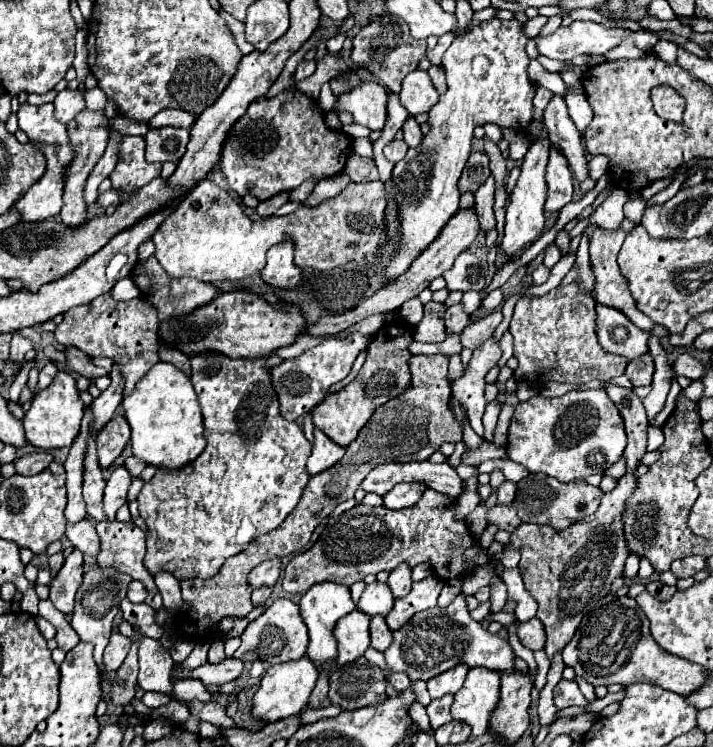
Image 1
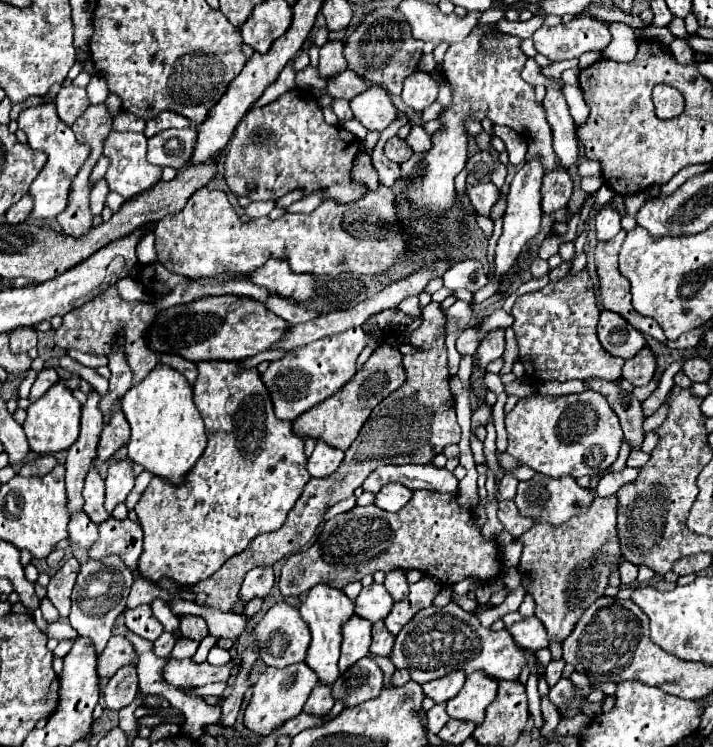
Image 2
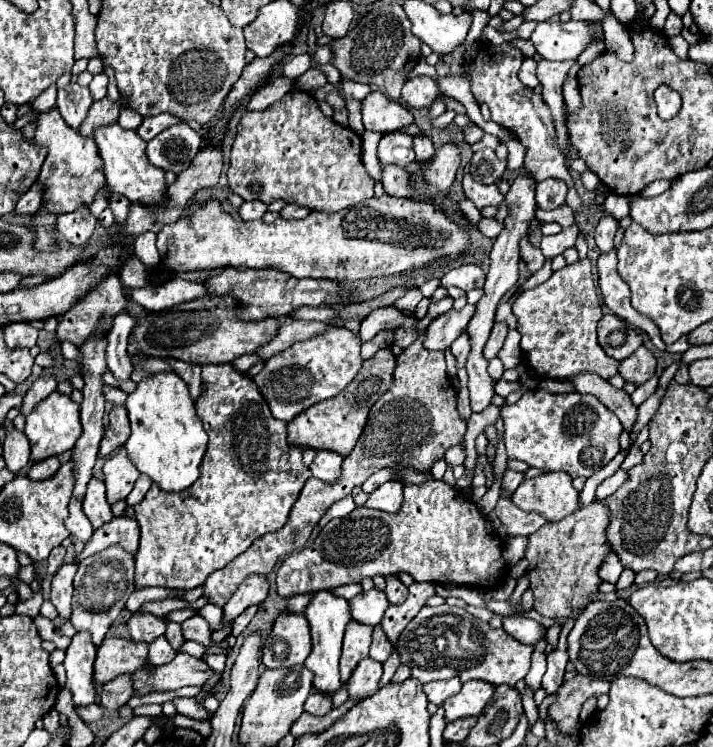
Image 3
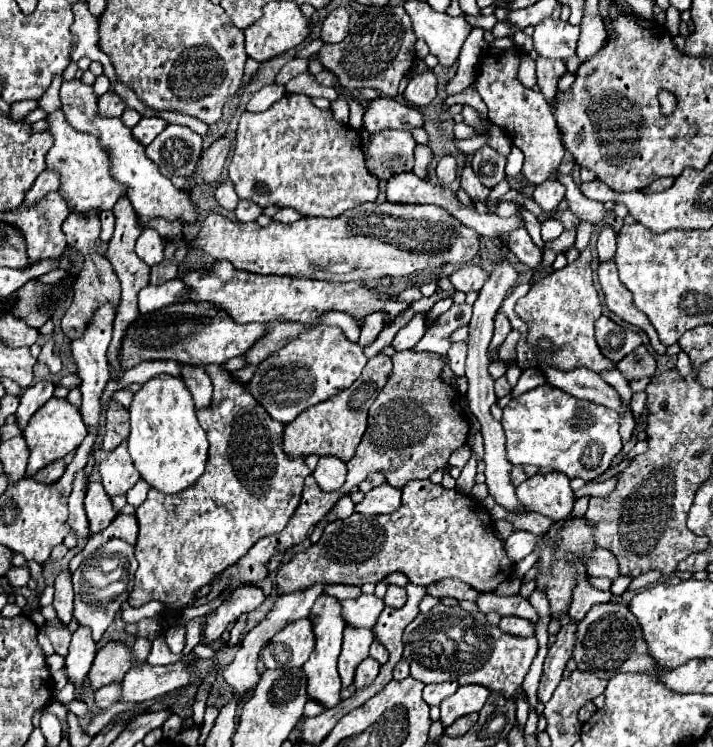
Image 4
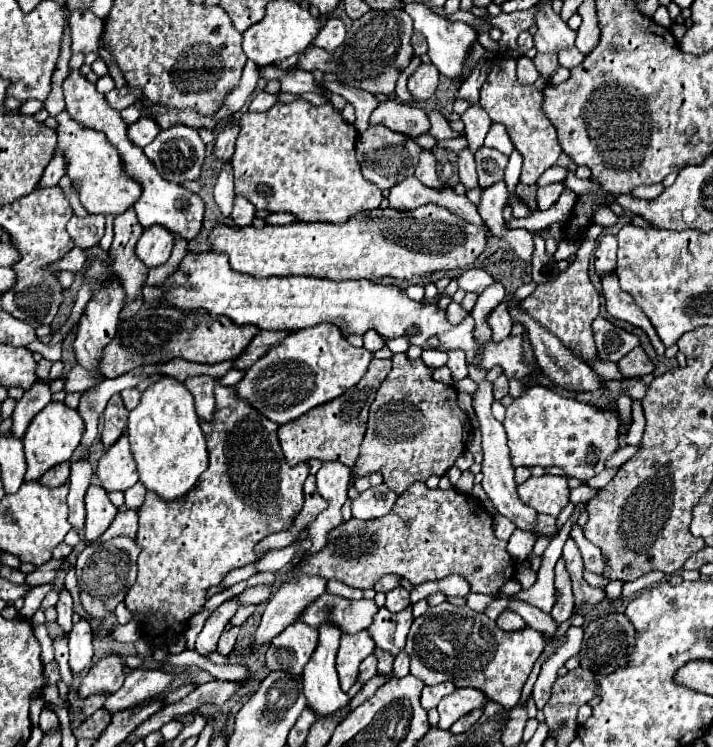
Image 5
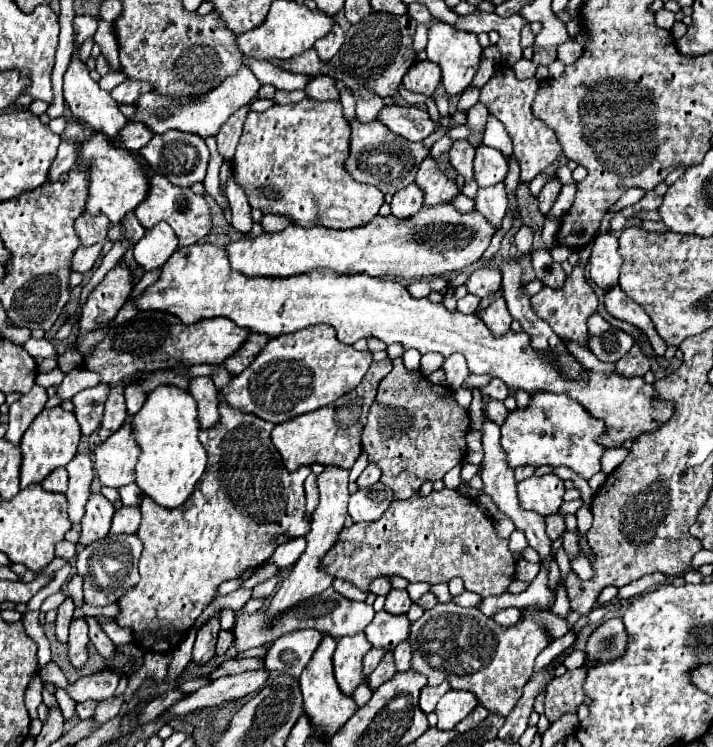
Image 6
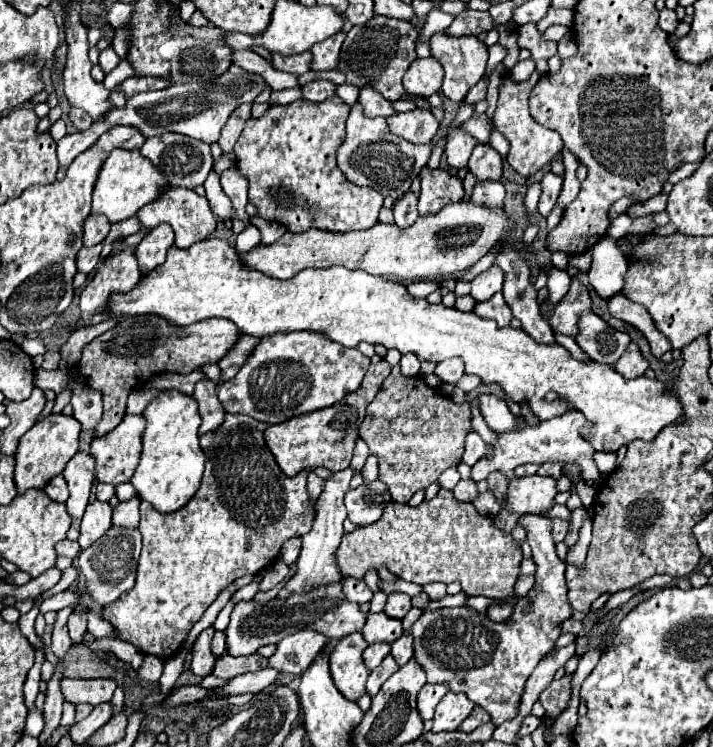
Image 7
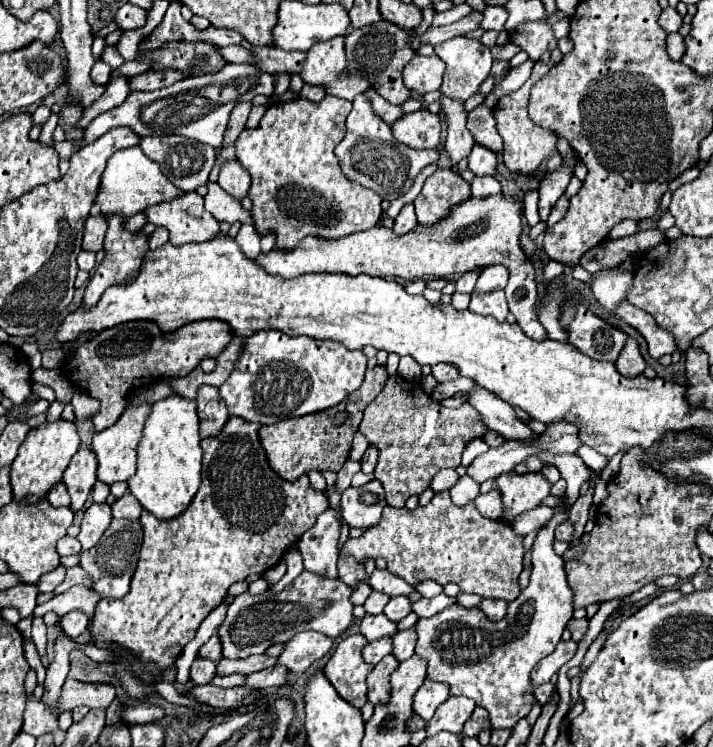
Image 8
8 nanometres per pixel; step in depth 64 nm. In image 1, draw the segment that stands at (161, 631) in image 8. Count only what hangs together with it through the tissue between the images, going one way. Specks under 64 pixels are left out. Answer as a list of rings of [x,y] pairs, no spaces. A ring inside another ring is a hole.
[[[198,354],[190,362],[208,446],[182,474],[162,474],[162,470],[156,470],[154,478],[138,494],[138,512],[148,528],[144,568],[152,576],[166,570],[178,580],[212,578],[226,558],[246,550],[260,534],[278,528],[294,510],[308,484],[306,460],[312,450],[302,428],[280,416],[278,398],[270,386],[270,372],[264,368],[266,358],[232,360],[222,354]]]

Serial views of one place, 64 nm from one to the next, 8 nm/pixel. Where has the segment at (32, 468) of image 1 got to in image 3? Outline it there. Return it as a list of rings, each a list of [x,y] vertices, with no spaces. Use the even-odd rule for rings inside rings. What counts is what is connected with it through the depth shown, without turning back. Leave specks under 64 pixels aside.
[[[48,458],[46,462],[38,462],[38,464],[30,466],[28,478],[32,478],[32,480],[48,480],[58,472],[58,468],[60,468],[60,460],[58,458]]]

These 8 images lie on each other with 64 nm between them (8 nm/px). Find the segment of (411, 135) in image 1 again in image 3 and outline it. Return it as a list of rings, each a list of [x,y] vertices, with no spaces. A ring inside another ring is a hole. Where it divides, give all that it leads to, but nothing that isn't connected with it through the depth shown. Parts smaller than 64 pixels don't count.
[[[424,134],[414,136],[414,150],[416,150],[416,162],[418,164],[424,164],[426,160],[430,160],[434,156],[432,140],[428,136],[424,136]]]

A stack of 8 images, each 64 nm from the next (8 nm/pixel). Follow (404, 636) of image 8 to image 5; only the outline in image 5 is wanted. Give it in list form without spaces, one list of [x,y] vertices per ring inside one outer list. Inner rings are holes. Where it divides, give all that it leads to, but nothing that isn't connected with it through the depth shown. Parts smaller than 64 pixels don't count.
[[[402,650],[396,658],[394,658],[394,678],[402,678],[408,674],[408,664],[410,664],[410,656],[406,654],[406,650]]]

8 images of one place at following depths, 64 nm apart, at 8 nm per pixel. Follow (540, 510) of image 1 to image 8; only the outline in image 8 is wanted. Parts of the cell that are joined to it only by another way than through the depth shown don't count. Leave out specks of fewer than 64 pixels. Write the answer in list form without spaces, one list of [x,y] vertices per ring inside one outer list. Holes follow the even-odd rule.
[[[506,472],[496,478],[496,488],[502,494],[502,502],[510,520],[526,510],[540,506],[540,502],[550,494],[548,480],[540,472]]]

